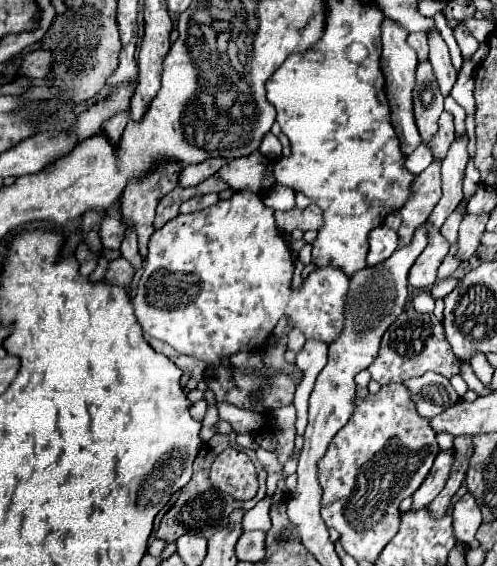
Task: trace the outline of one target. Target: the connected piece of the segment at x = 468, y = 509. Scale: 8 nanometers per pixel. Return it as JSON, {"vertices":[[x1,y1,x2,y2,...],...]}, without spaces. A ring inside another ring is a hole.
{"vertices":[[465,493,453,505,453,531,455,531,457,541,471,543,479,525,481,525,481,511,475,503,475,497]]}

